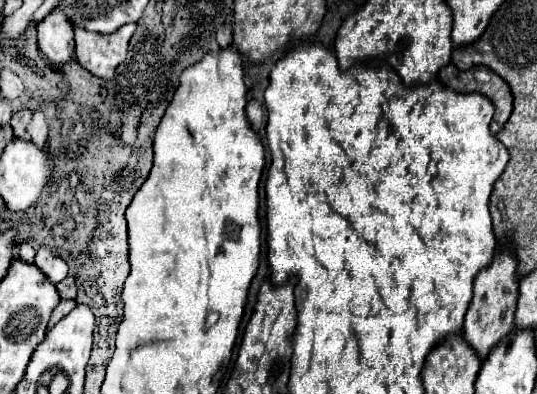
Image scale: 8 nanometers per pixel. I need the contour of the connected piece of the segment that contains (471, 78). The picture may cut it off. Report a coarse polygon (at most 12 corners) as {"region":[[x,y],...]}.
{"region":[[487,67],[439,69],[437,81],[459,93],[475,91],[495,107],[493,135],[513,111],[509,85]]}

